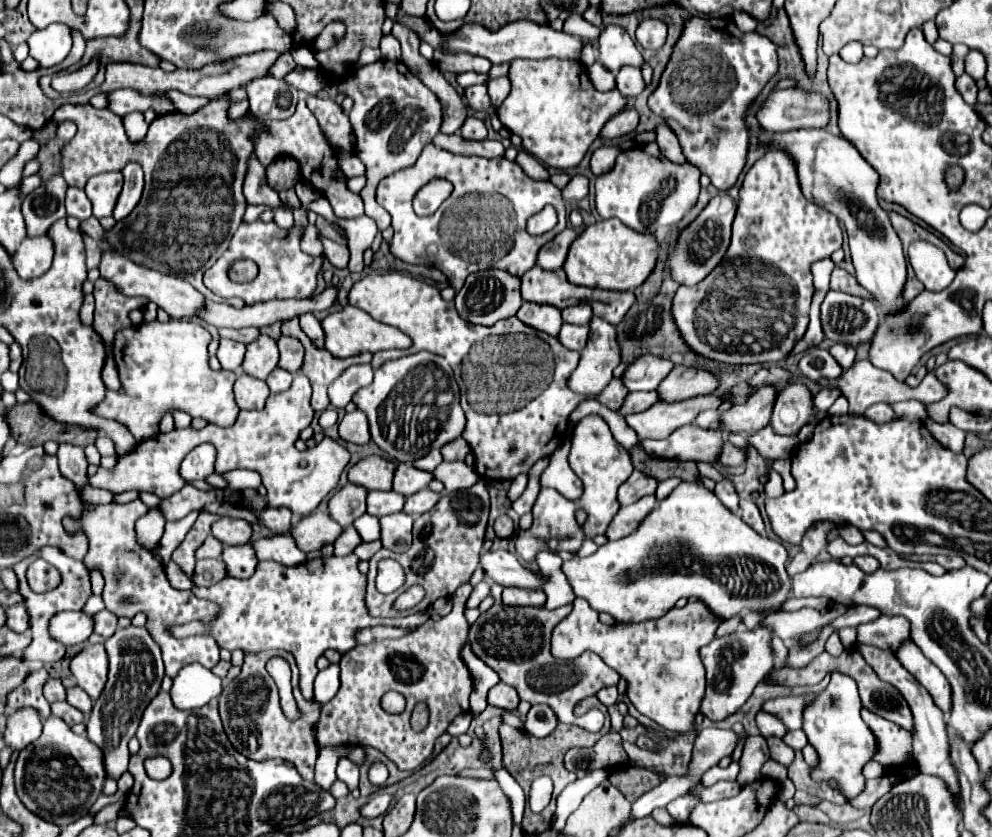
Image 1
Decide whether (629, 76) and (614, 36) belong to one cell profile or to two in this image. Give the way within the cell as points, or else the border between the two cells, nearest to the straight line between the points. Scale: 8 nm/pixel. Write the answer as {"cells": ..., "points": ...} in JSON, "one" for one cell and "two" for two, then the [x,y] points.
{"cells":"two","points":[[615,76],[617,75],[617,72],[620,72],[620,69],[625,66],[637,67],[638,69],[641,69]]}

